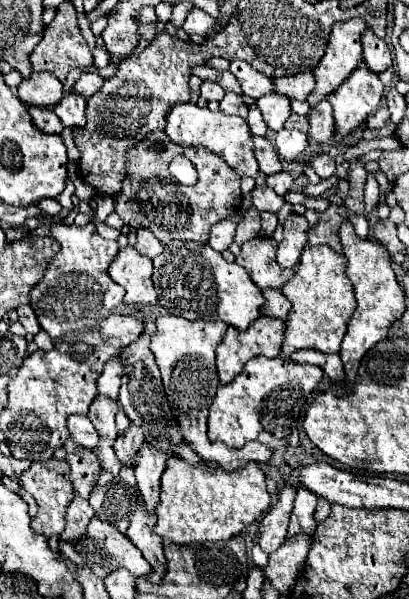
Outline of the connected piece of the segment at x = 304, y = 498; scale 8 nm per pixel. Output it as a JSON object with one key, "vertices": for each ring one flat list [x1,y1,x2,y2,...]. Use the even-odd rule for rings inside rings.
{"vertices":[[298,488,294,508,290,514,290,526,288,526,288,536,296,536,298,532,314,534,314,508,316,508,318,496,314,492,308,492,306,488]]}

